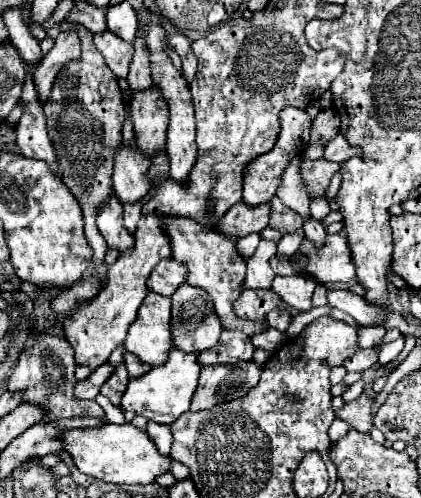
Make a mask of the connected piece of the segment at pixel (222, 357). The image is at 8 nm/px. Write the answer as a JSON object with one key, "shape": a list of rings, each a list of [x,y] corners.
{"shape":[[[224,329],[218,345],[200,353],[200,363],[226,365],[226,363],[236,363],[236,361],[250,361],[252,353],[254,353],[254,345],[250,343],[248,335],[232,331],[232,329]]]}

